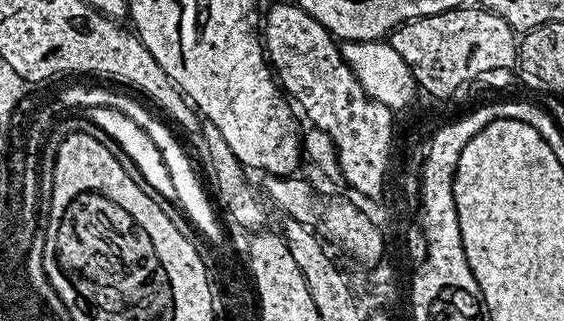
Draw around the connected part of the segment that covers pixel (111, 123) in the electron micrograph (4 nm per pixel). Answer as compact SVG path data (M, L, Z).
M87 107L80 112L80 115L80 126L108 144L116 153L117 159L120 159L127 167L127 177L131 177L135 181L135 185L139 185L139 189L143 189L143 193L147 193L147 197L151 197L155 202L161 204L170 216L174 219L180 218L183 212L178 206L175 185L171 185L171 173L167 169L155 141L151 141L151 137L147 137L147 133L143 133L143 129L139 129L139 125L135 125L135 121L131 121L131 117L123 117L123 113L110 107Z

